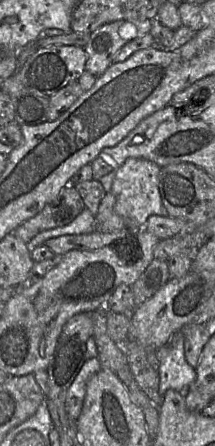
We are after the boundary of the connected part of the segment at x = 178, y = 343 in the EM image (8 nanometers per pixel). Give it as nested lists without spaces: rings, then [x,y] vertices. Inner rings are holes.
[[[179,335],[173,341],[157,349],[159,361],[159,394],[172,389],[183,397],[189,388],[194,388],[195,369],[188,364],[184,355],[184,336]]]

